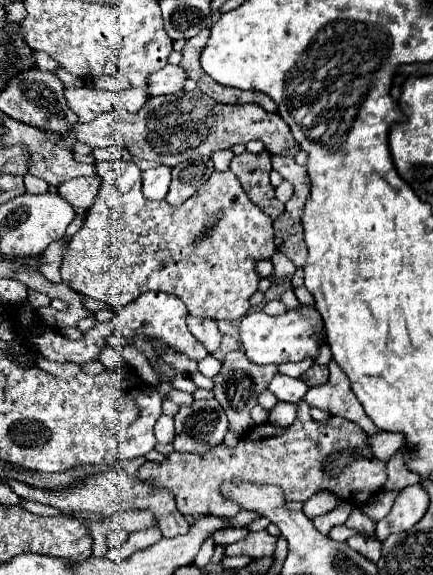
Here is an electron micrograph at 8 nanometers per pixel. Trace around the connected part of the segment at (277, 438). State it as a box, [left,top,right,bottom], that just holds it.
[139,402,387,518]

